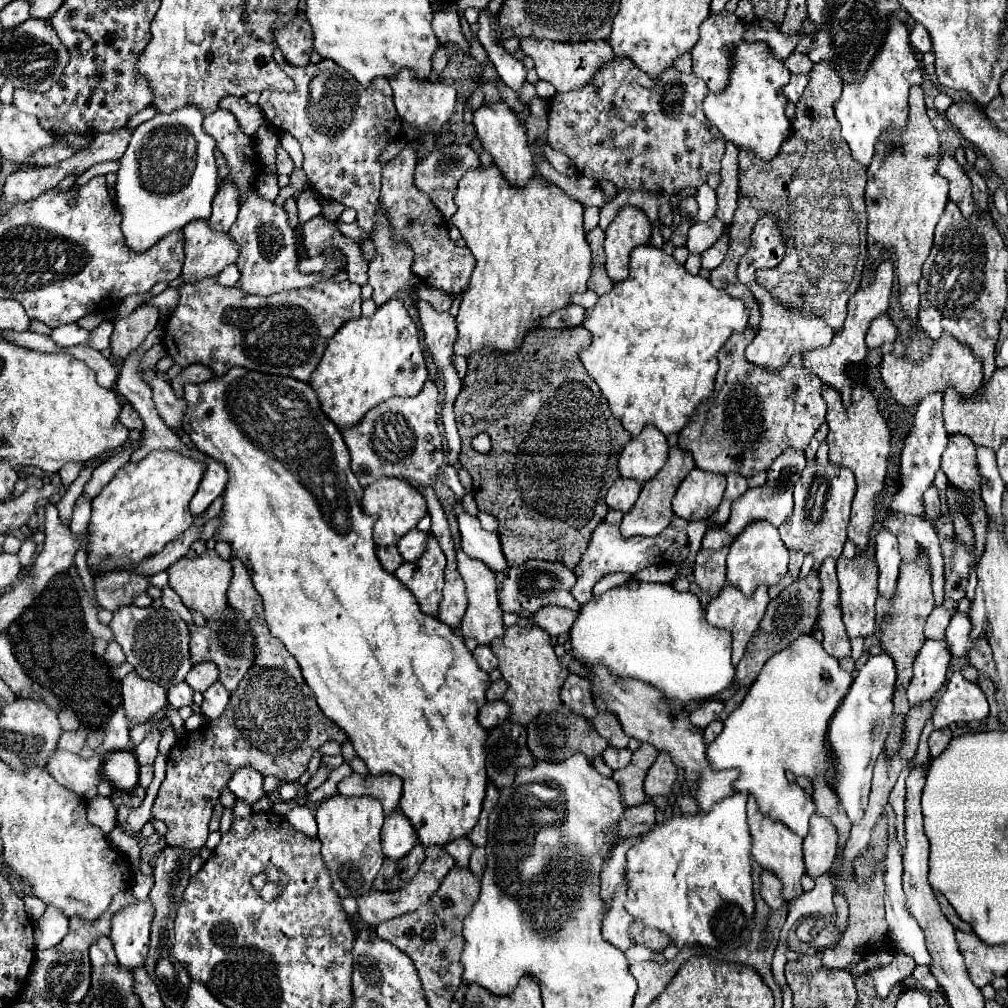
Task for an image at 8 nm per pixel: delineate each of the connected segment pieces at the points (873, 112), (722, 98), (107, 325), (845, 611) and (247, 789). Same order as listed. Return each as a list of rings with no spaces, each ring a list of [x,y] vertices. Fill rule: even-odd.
[[[888,17],[888,33],[874,55],[870,67],[860,79],[854,79],[850,83],[844,83],[840,99],[834,103],[836,119],[842,129],[844,141],[850,145],[852,157],[860,161],[862,165],[868,165],[874,155],[874,143],[880,139],[880,133],[888,127],[904,127],[908,117],[908,91],[910,85],[922,83],[922,71],[918,67],[918,61],[914,57],[914,51],[910,47],[908,29],[896,19]]]
[[[740,41],[732,47],[732,67],[730,81],[720,93],[708,93],[704,99],[704,115],[710,123],[736,147],[754,151],[762,159],[772,159],[780,143],[790,131],[790,121],[784,115],[784,83],[788,83],[790,71],[784,67],[784,61],[772,55],[772,49],[762,41]]]
[[[104,321],[90,332],[90,339],[87,342],[87,345],[99,351],[108,348],[113,329],[114,326],[112,322]]]
[[[838,557],[838,581],[840,581],[840,603],[842,603],[842,619],[848,631],[848,637],[868,637],[876,631],[874,619],[874,601],[876,601],[876,585],[878,585],[878,567],[874,557]]]
[[[240,767],[238,771],[234,771],[228,781],[228,789],[246,803],[254,803],[264,797],[262,775],[252,767]]]

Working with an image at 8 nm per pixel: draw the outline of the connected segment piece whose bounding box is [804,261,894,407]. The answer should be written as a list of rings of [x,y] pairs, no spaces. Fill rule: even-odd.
[[[890,261],[886,263],[880,263],[874,271],[874,279],[866,285],[866,287],[858,287],[856,293],[850,297],[848,301],[848,317],[846,317],[846,323],[844,327],[834,335],[832,343],[826,345],[826,347],[818,347],[818,349],[812,349],[812,351],[806,351],[804,353],[804,367],[814,371],[826,385],[834,387],[840,391],[846,407],[850,405],[850,393],[852,393],[852,387],[850,387],[850,377],[848,377],[848,367],[854,365],[854,363],[860,363],[864,357],[866,357],[866,343],[864,343],[864,335],[868,331],[868,323],[872,319],[876,319],[876,315],[882,315],[888,311],[888,299],[890,299],[890,289],[892,289],[892,277],[894,277],[894,265]]]

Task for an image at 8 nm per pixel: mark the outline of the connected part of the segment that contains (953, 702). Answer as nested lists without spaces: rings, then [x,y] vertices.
[[[954,671],[938,697],[938,705],[932,713],[934,729],[946,729],[958,721],[984,721],[988,717],[988,699],[984,691]]]

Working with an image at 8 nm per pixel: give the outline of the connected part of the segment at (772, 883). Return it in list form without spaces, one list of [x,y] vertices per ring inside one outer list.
[[[762,871],[760,883],[762,883],[760,885],[760,895],[762,895],[762,899],[766,901],[766,905],[770,909],[778,909],[780,905],[784,905],[784,899],[780,895],[782,885],[780,885],[780,881],[774,875],[770,875],[770,871]]]

